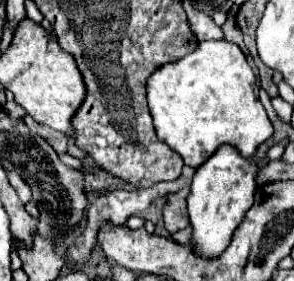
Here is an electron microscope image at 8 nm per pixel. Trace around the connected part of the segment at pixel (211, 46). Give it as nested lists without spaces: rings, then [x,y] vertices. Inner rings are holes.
[[[200,42],[192,54],[158,68],[150,76],[146,90],[156,134],[182,156],[186,166],[202,166],[222,144],[230,144],[244,158],[250,158],[274,134],[258,98],[254,70],[232,42]]]

